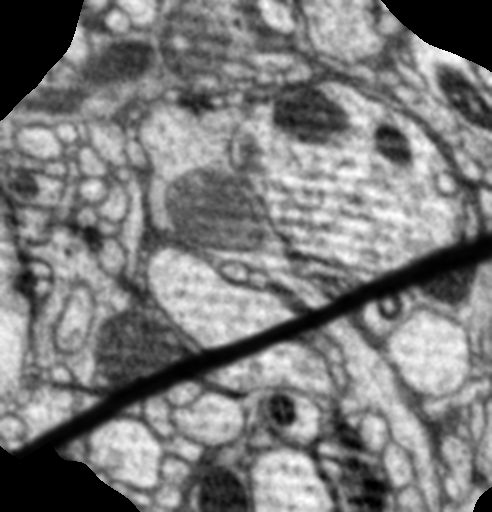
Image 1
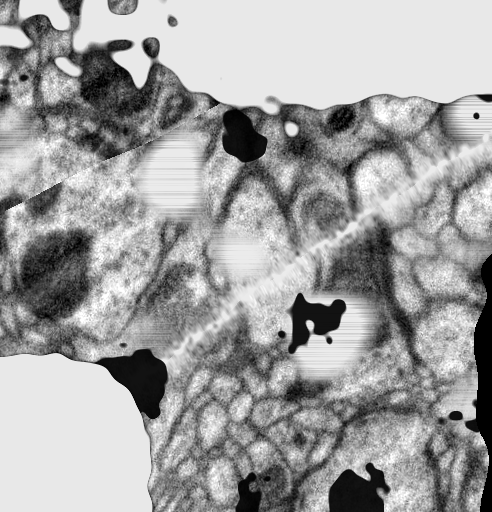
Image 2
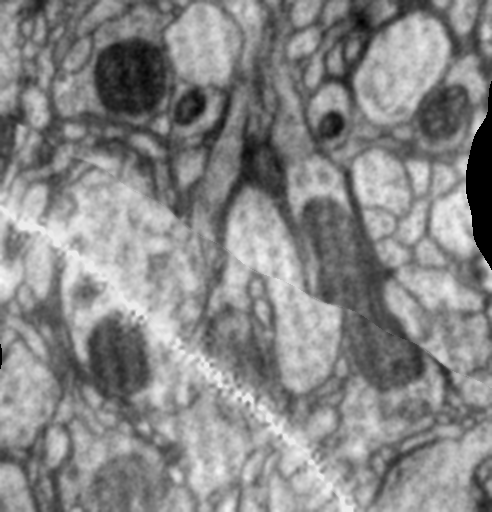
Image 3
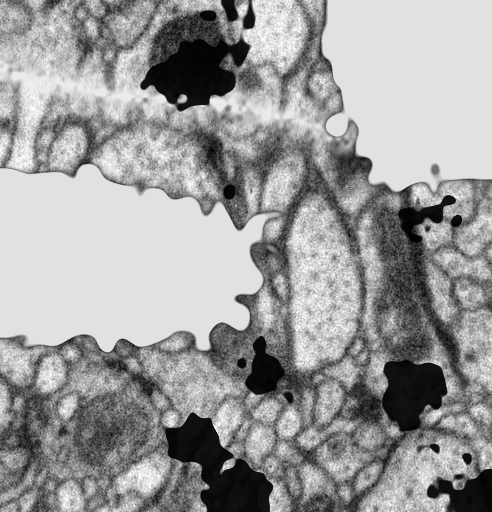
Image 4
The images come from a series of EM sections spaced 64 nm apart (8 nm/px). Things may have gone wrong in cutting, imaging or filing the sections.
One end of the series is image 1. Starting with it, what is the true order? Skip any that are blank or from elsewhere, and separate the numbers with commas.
1, 3, 2, 4

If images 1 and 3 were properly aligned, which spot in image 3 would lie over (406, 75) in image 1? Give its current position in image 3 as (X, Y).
(25, 307)

